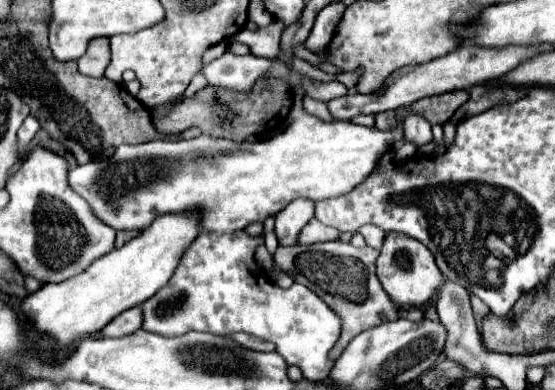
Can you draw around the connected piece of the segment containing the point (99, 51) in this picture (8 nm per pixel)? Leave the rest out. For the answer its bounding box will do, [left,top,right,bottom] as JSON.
[77,38,111,77]

